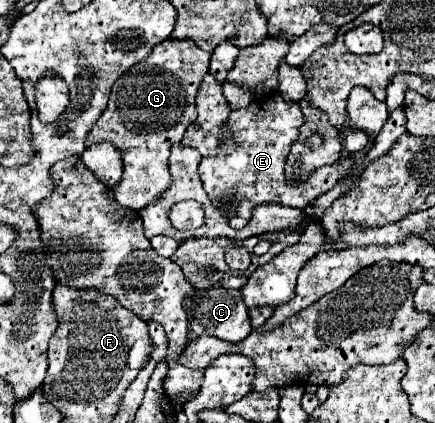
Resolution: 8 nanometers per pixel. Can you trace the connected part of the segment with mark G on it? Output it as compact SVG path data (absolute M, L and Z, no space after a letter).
M166 39L164 43L156 45L154 51L134 67L130 67L112 87L108 107L100 115L100 119L92 125L88 133L88 145L94 145L98 141L110 141L124 153L124 175L112 187L116 201L122 207L128 207L132 211L142 211L144 207L156 203L160 195L164 195L164 189L168 189L168 183L172 183L172 175L168 175L168 155L172 143L180 141L184 137L186 127L196 119L196 91L208 73L210 53L202 51L194 41L176 41Z

